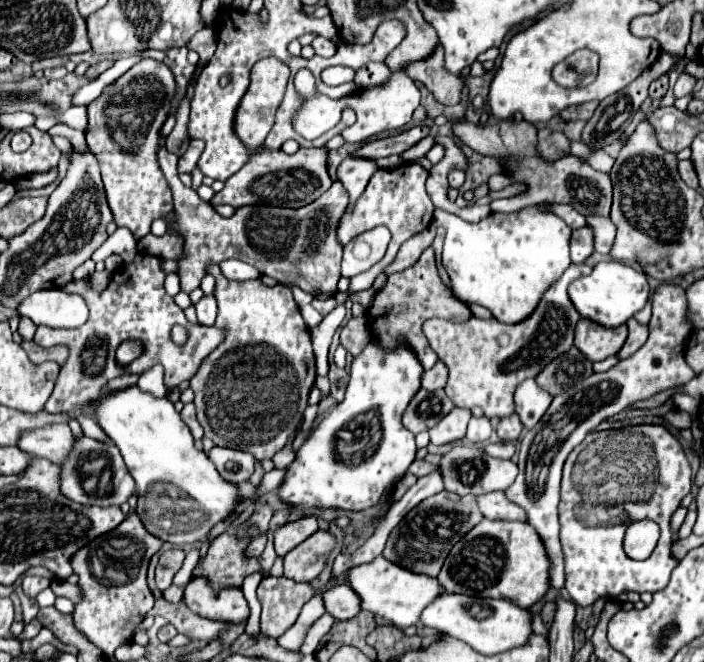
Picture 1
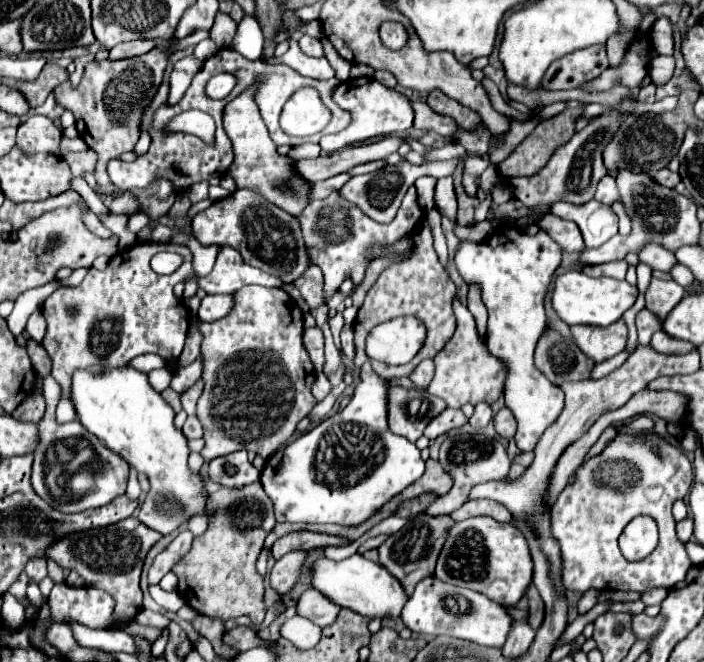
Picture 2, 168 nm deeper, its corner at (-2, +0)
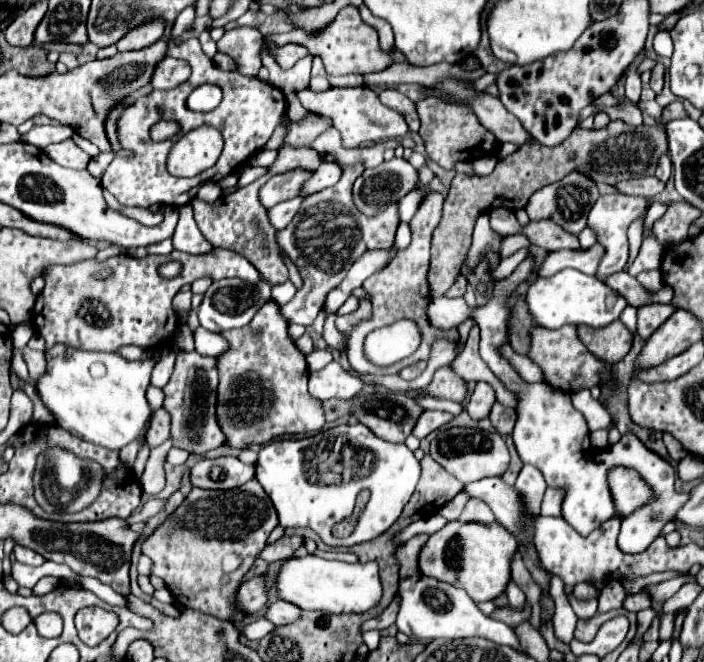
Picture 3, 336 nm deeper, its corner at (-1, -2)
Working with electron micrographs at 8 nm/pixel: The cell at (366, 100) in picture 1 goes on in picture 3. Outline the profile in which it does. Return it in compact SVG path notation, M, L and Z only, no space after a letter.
M365 85L363 87L331 87L323 93L303 89L297 95L301 97L301 105L307 111L313 111L317 115L329 115L333 119L335 129L341 133L343 147L359 147L361 143L407 135L407 123L405 123L403 115L385 107L379 101L379 95Z

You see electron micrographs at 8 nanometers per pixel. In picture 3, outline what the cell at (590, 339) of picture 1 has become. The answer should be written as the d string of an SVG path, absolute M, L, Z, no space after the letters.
M615 321L601 329L577 327L577 335L579 335L581 343L597 359L601 359L605 363L617 363L619 359L623 359L633 343L629 329L621 321Z

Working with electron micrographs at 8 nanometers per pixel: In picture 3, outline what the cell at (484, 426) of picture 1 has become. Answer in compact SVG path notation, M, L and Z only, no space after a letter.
M477 383L475 391L473 391L471 397L469 397L467 413L469 413L469 417L471 417L473 421L481 421L481 419L489 417L493 403L495 403L495 393L493 393L493 389L491 389L487 383Z

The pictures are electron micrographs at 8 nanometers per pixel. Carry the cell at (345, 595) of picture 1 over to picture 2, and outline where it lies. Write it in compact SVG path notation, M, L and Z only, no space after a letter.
M306 589L296 601L296 613L310 619L318 627L332 625L338 611L340 609L336 609L336 605L328 605L328 601L324 601L324 597L316 593L316 589Z

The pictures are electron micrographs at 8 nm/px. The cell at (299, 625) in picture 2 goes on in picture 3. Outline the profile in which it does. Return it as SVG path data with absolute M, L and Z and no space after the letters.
M257 619L253 623L249 623L245 629L243 629L243 635L247 639L263 639L265 635L269 635L271 631L275 631L277 627L273 623L267 623L267 619Z

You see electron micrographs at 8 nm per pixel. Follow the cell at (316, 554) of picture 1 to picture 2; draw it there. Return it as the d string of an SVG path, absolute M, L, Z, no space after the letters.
M296 551L276 561L276 565L270 571L270 585L278 595L286 595L288 591L292 591L292 587L298 581L304 557L306 557L304 551Z

